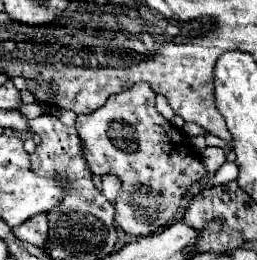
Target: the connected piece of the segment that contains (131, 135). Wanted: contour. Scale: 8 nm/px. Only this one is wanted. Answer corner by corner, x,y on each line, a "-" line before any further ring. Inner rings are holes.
148,82
132,84
112,94
98,110
80,114
74,124
92,174
116,174
120,180
126,180
114,208
116,226
130,236
148,236
168,224
180,208
180,184
184,194
188,186
206,176
198,152
190,140
156,110
154,96
156,92

